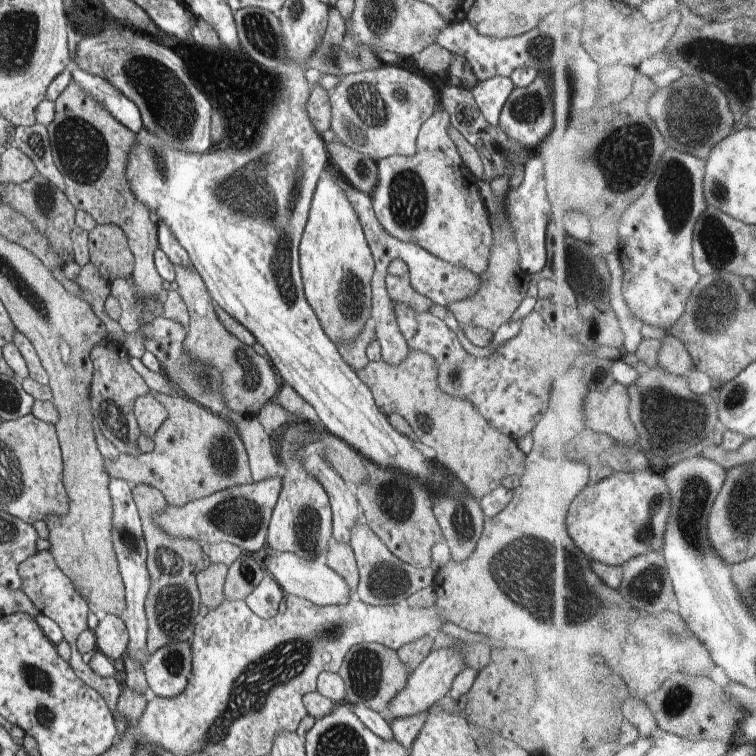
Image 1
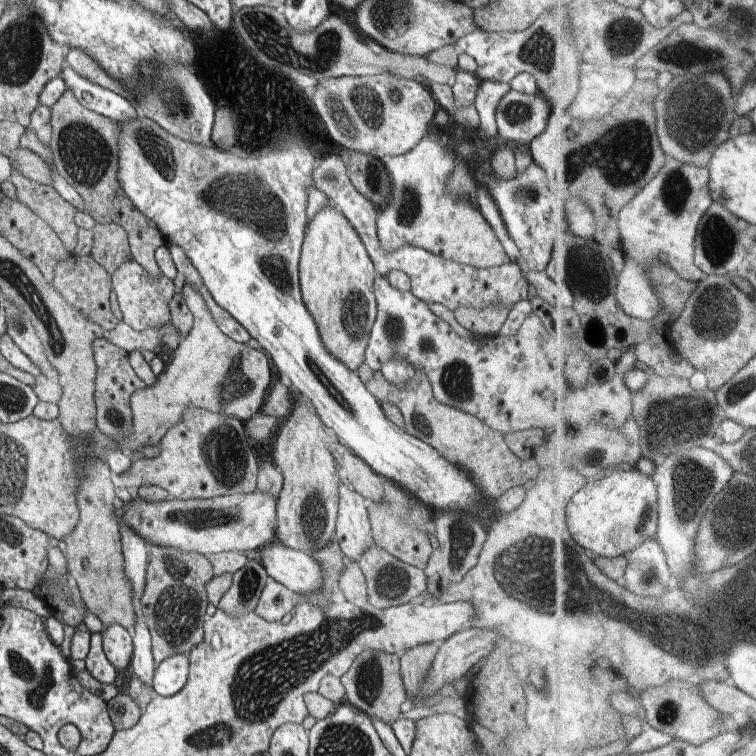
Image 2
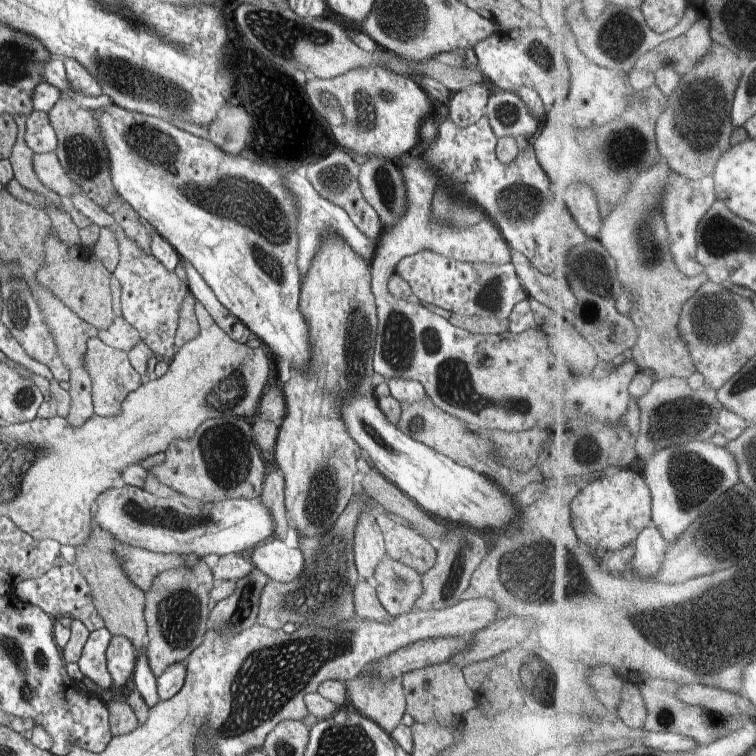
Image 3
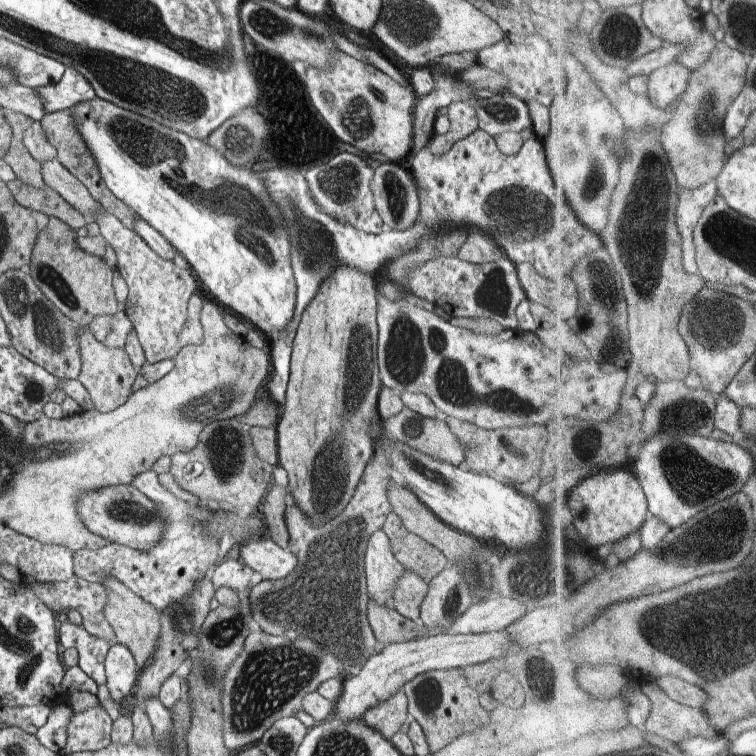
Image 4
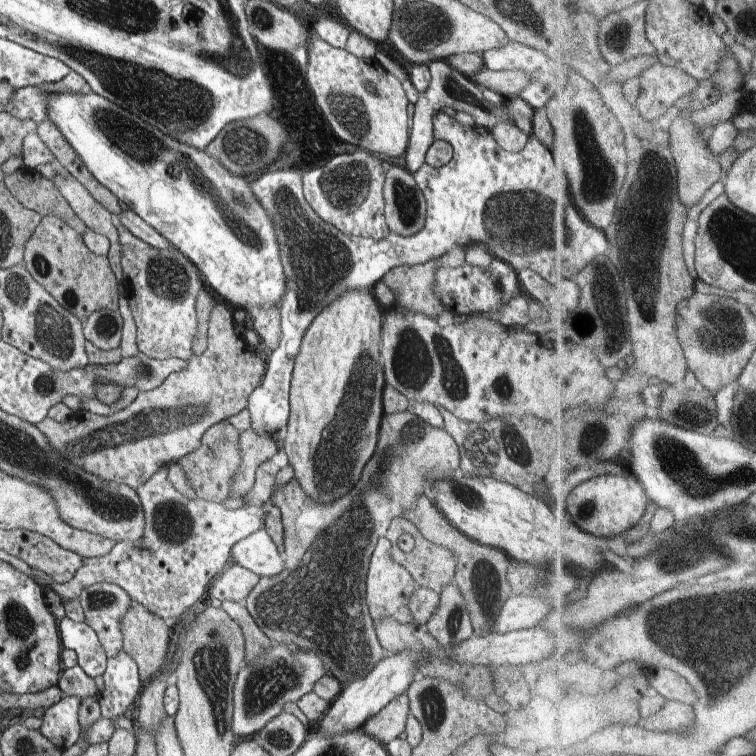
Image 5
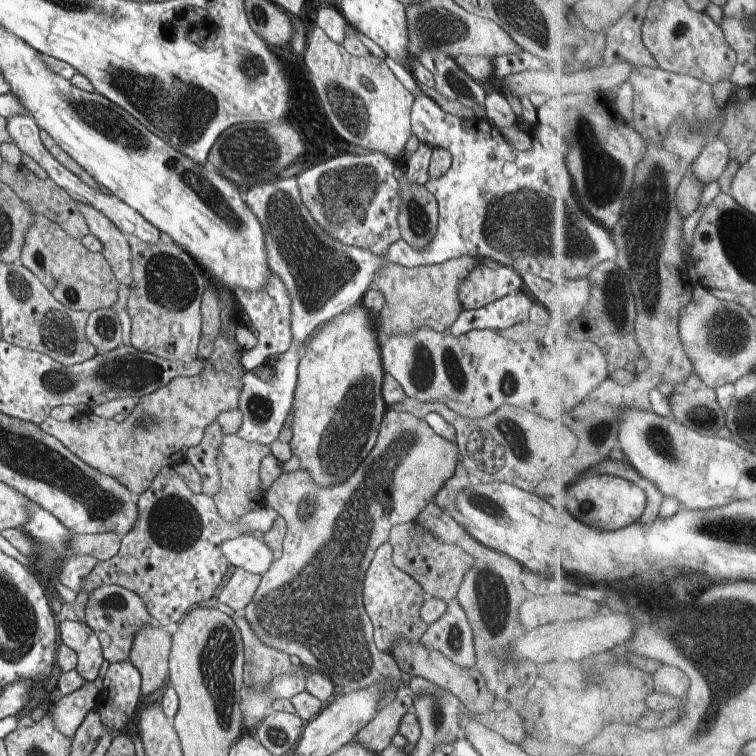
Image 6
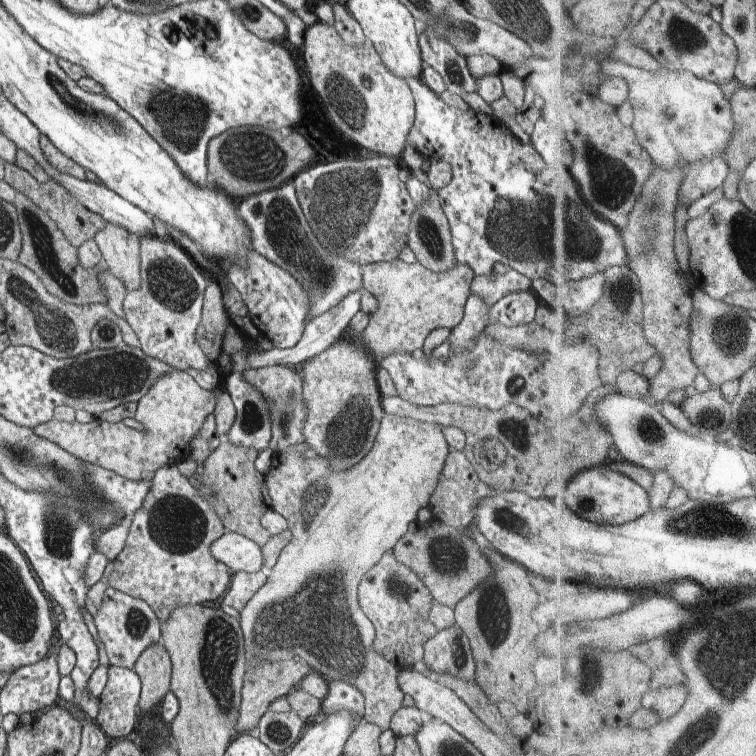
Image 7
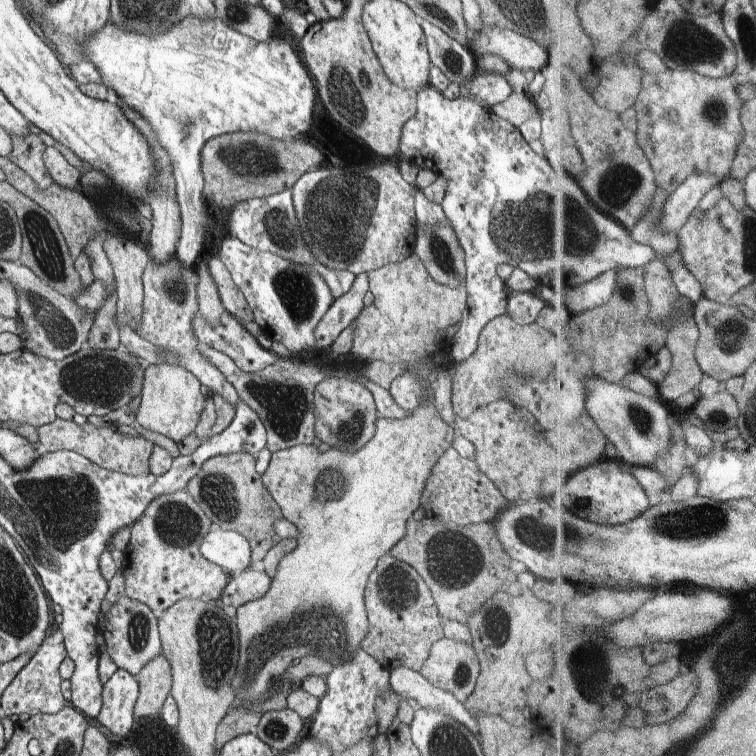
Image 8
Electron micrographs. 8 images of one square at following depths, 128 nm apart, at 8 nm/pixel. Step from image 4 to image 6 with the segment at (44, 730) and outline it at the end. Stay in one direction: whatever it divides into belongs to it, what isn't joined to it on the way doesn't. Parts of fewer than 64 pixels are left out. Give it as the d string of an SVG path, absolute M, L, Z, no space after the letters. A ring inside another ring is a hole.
M96 678L92 682L84 682L82 688L78 688L72 694L55 698L54 703L48 711L56 724L56 728L72 738L76 729L82 724L89 710L95 708L96 697L102 690L102 678Z

